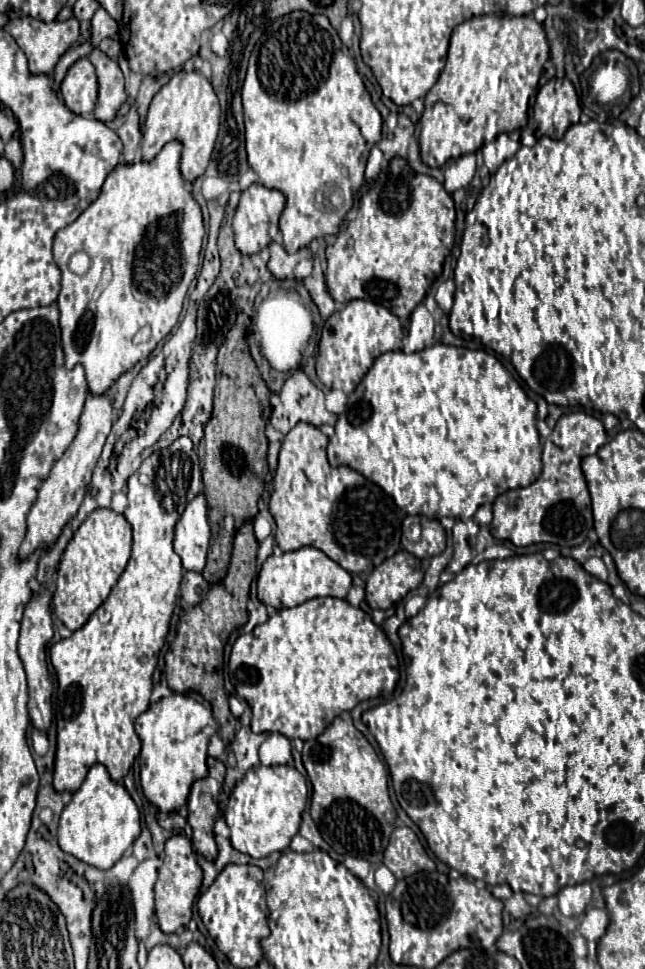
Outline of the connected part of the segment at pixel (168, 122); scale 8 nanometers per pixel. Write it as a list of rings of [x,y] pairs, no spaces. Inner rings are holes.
[[[181,71],[151,101],[151,107],[149,107],[145,125],[143,125],[143,147],[141,147],[143,161],[153,161],[155,155],[165,147],[165,143],[179,141],[183,145],[181,175],[183,175],[185,183],[195,183],[195,179],[201,177],[209,165],[209,159],[211,159],[211,153],[215,147],[215,139],[217,139],[217,131],[219,131],[219,101],[217,101],[217,95],[215,95],[211,83],[197,71]]]

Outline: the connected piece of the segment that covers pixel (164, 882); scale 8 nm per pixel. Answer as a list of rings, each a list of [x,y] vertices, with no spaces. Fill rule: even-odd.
[[[181,833],[173,835],[165,843],[163,865],[159,869],[159,879],[155,883],[155,915],[163,933],[175,933],[177,929],[189,923],[193,915],[193,903],[201,889],[201,879],[203,879],[203,871],[197,863],[197,853],[191,847],[191,839],[187,839]]]

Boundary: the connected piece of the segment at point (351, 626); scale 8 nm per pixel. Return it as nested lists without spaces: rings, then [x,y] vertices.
[[[335,597],[309,599],[303,605],[281,609],[251,633],[241,635],[231,649],[229,673],[237,695],[243,697],[253,711],[253,733],[277,731],[289,739],[303,741],[321,735],[341,711],[351,711],[365,699],[391,697],[399,681],[397,655],[383,629],[377,627],[365,611]]]

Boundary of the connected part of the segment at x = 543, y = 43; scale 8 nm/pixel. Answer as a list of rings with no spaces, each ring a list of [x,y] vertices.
[[[489,13],[467,19],[459,27],[455,27],[445,69],[424,99],[425,111],[421,117],[421,133],[419,133],[423,163],[430,167],[435,165],[441,167],[449,159],[477,151],[479,147],[493,141],[500,133],[511,133],[515,129],[524,128],[528,122],[529,103],[534,103],[536,99],[543,65],[547,63],[547,59],[549,59],[549,41],[545,29],[531,15],[513,17],[507,13]]]

